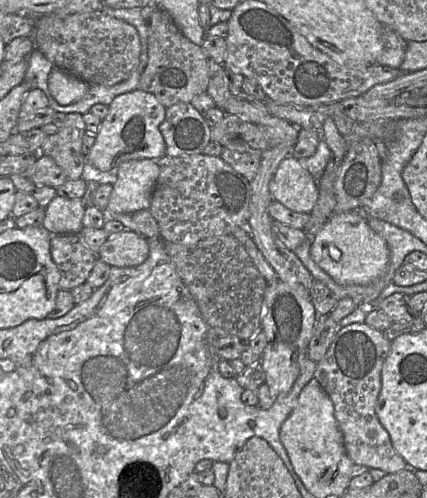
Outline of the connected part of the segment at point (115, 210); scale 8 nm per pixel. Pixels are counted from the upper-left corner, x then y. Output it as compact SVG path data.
M153 159L123 162L118 168L108 206L103 211L106 220L117 214L149 209L159 170L158 161Z

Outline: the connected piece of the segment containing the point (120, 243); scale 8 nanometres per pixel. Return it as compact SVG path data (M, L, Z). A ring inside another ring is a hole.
M124 230L104 242L97 259L111 267L127 268L141 265L148 256L147 239L134 231Z

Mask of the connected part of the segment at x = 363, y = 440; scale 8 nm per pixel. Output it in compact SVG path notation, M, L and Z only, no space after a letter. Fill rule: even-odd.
M365 323L342 327L336 332L325 356L317 363L313 376L333 402L334 416L343 434L348 457L354 464L379 469L386 474L408 467L394 449L388 432L375 412L381 389L381 370L390 352L391 342L383 332Z

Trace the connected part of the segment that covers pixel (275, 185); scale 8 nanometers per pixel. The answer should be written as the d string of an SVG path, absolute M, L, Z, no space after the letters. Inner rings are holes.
M292 156L284 159L270 182L272 201L291 211L311 213L318 199L318 183Z

